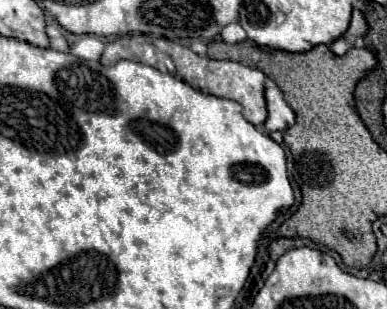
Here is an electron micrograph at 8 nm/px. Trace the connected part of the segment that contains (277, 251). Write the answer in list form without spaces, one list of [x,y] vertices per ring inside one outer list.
[[[277,238],[275,242],[271,242],[269,252],[271,252],[271,258],[277,260],[277,258],[283,256],[287,250],[299,248],[299,246],[315,246],[315,244],[313,244],[311,240],[307,240],[307,238]]]

